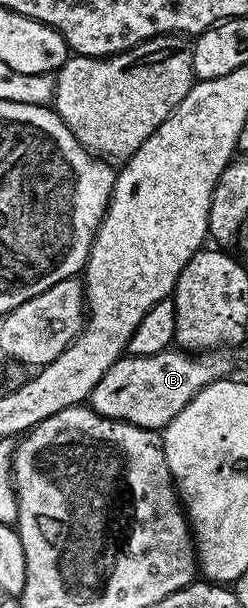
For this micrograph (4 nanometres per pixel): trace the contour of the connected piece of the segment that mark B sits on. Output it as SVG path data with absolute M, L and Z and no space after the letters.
M178 348L162 350L153 356L132 358L124 356L97 380L89 405L101 416L128 422L146 430L162 431L205 388L214 382L224 381L231 370L230 353L222 349L187 353Z

